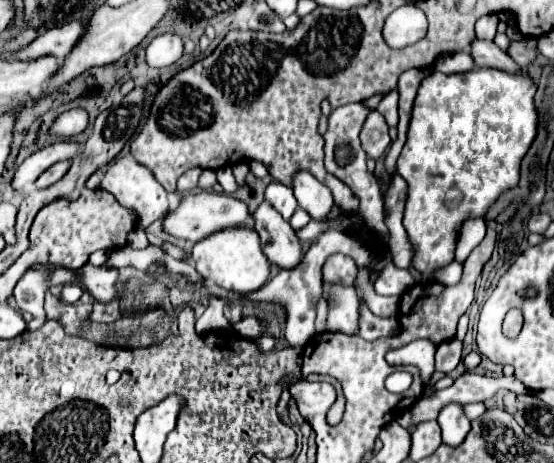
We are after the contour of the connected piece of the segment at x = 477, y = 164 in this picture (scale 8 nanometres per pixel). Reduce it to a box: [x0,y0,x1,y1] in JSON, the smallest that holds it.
[396,67,536,283]

